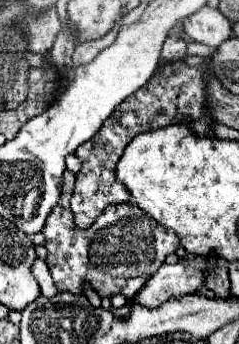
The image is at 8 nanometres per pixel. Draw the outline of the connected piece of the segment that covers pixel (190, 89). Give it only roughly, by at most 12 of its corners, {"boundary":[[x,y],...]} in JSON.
{"boundary":[[163,63],[77,149],[71,211],[87,229],[131,195],[115,181],[125,145],[183,123],[215,137],[205,115],[213,65]]}

